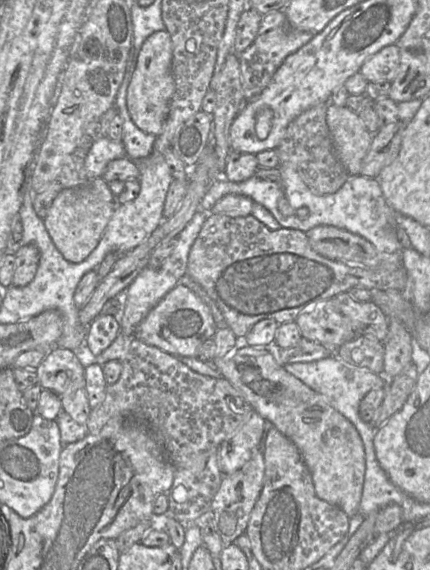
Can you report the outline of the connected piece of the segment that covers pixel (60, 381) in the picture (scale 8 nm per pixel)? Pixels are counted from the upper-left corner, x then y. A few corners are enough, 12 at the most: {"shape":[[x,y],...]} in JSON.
{"shape":[[74,351],[48,352],[36,369],[42,389],[57,395],[85,388]]}

